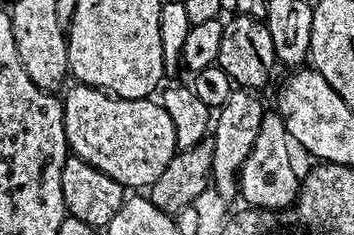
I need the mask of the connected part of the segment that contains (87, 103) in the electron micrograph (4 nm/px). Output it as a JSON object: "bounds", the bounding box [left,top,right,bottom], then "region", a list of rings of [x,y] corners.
{"bounds":[62,83,178,190],"region":[[[82,83],[72,87],[76,88],[69,87],[62,96],[64,129],[71,155],[102,170],[102,174],[110,174],[110,178],[114,178],[114,182],[121,184],[125,190],[151,189],[158,174],[162,174],[162,170],[170,166],[170,158],[174,158],[178,151],[174,142],[174,122],[170,122],[170,114],[166,114],[164,105],[152,98],[127,100],[102,92],[98,88],[89,88]]]}

